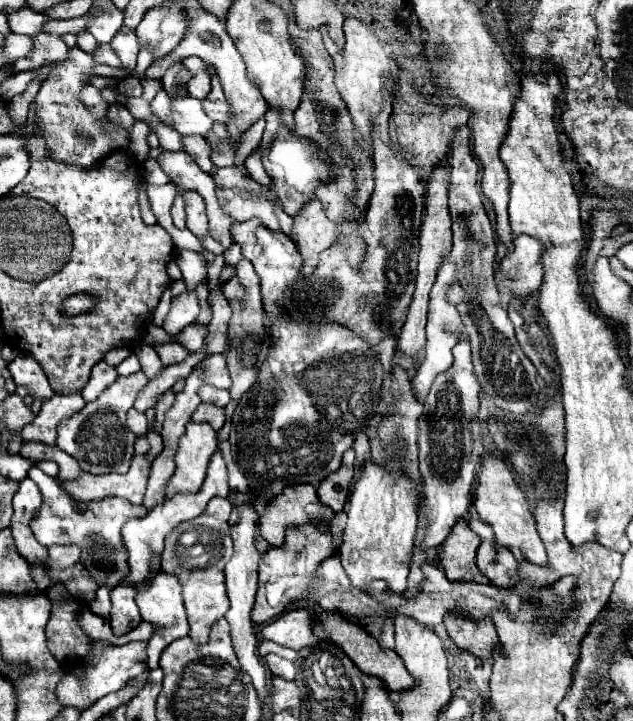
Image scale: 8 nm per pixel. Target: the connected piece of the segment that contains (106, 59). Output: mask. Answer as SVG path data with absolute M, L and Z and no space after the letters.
M98 44L96 52L92 54L92 58L98 62L98 64L108 64L108 66L114 66L114 68L122 68L122 62L118 58L118 54L110 48L110 44Z

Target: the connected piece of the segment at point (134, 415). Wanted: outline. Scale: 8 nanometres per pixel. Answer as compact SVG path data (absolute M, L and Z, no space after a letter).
M132 408L126 416L126 426L130 428L136 436L140 436L140 434L147 434L148 420L146 420L146 416L144 416L142 412L138 412L138 410Z

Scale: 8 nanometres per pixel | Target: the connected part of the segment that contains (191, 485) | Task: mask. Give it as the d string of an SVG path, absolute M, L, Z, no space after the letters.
M188 422L176 452L176 470L166 484L166 494L196 492L202 486L210 456L218 450L216 432L206 422Z

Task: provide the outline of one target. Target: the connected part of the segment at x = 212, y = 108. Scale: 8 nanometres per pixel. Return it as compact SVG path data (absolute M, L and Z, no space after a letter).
M212 88L212 90L210 90L208 98L204 100L204 110L206 110L206 112L212 116L212 120L216 120L216 122L228 122L228 120L234 116L234 112L232 112L232 108L230 108L230 102L226 100L222 88Z

